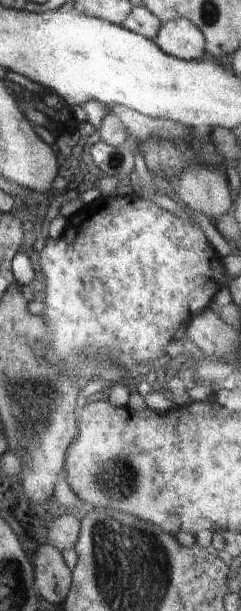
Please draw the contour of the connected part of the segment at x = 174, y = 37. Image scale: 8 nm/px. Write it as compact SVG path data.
M185 18L162 23L155 43L167 55L189 61L199 61L206 51L204 35Z

